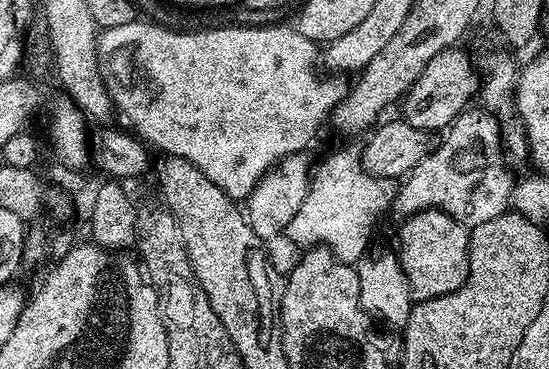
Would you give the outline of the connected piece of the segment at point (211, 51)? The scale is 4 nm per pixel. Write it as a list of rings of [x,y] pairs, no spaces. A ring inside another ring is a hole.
[[[136,22],[133,24],[126,24],[125,26],[104,28],[98,33],[97,36],[97,44],[100,49],[106,50],[106,48],[111,48],[111,53],[109,53],[108,56],[106,53],[105,56],[105,68],[109,73],[109,89],[111,101],[114,104],[114,111],[118,113],[119,116],[120,114],[123,115],[124,118],[132,124],[130,127],[133,129],[134,135],[146,141],[146,143],[150,145],[152,149],[160,148],[158,150],[160,153],[166,154],[168,156],[180,156],[189,162],[193,162],[197,166],[197,170],[201,170],[205,174],[205,178],[209,178],[212,180],[212,182],[214,182],[214,184],[221,186],[223,188],[223,193],[232,198],[248,197],[251,191],[253,191],[253,189],[257,186],[259,180],[262,179],[264,175],[266,175],[268,169],[278,164],[284,156],[289,156],[294,152],[304,151],[304,149],[308,147],[306,144],[309,143],[310,140],[318,134],[319,127],[321,127],[322,124],[326,125],[328,123],[331,112],[347,96],[347,89],[349,87],[348,81],[345,82],[343,80],[338,80],[338,78],[335,76],[319,76],[320,65],[317,63],[317,61],[321,56],[320,49],[317,47],[316,41],[305,39],[304,36],[299,33],[298,27],[291,26],[291,28],[286,28],[286,26],[283,24],[271,24],[268,26],[268,28],[231,28],[232,26],[224,26],[222,28],[204,28],[202,30],[176,30],[170,26],[164,26],[158,22],[143,23],[145,24],[142,24],[142,22]]]

